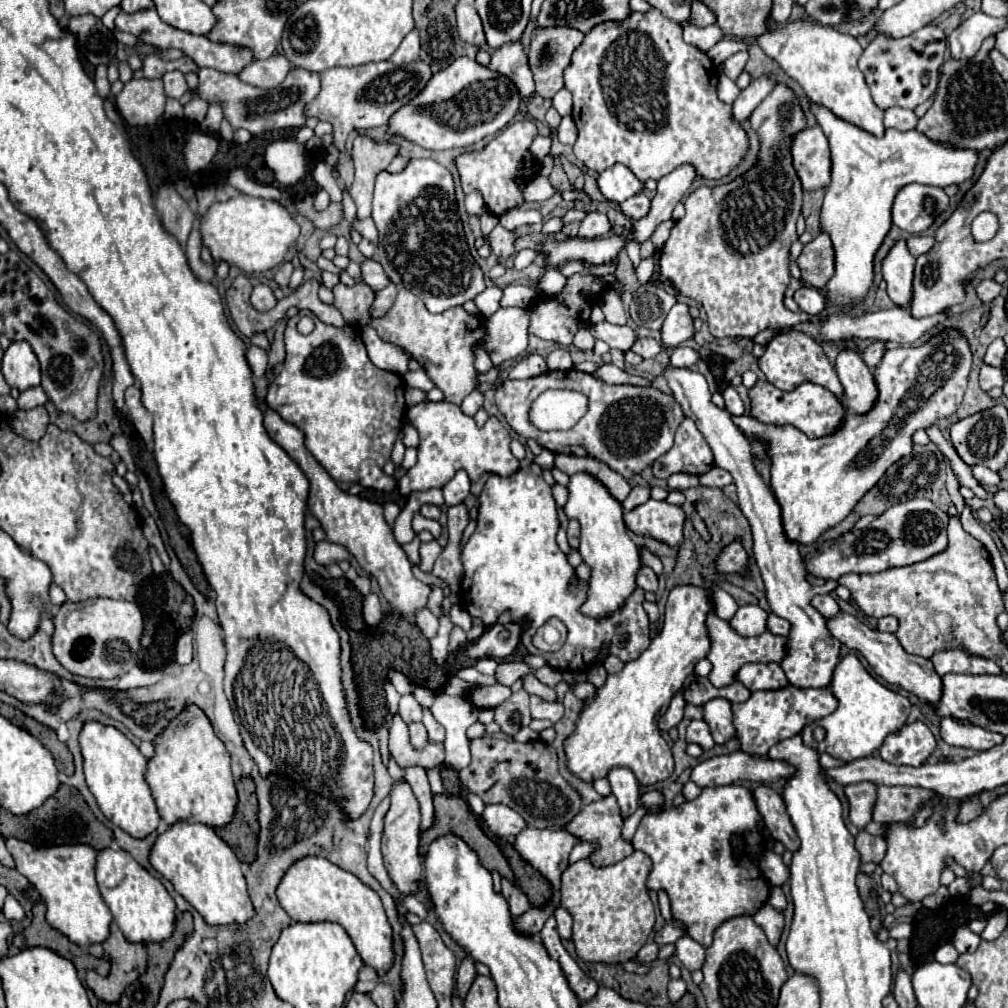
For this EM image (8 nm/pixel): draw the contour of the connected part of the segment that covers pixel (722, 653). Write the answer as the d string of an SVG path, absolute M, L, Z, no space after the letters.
M714 613L708 615L706 625L708 625L708 631L710 631L710 639L712 639L712 649L710 649L710 655L708 655L708 661L712 663L712 671L710 671L708 679L714 687L726 687L726 685L734 683L736 673L746 663L770 663L770 661L782 663L782 659L786 657L786 645L788 645L786 637L774 635L770 631L766 631L762 635L756 635L756 637L742 637L732 629L732 625L728 621L720 619Z

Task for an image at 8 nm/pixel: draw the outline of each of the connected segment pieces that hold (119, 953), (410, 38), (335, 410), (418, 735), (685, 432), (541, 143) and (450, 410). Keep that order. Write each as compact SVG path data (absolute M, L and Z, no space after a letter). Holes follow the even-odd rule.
M116 923L110 925L110 935L108 935L108 939L102 941L102 943L92 943L92 945L88 947L88 951L90 951L92 955L96 955L96 957L104 957L104 959L110 961L110 973L108 973L108 977L100 977L100 975L96 975L96 971L88 971L88 973L86 973L86 983L88 983L88 987L96 993L98 999L102 999L102 1001L106 1001L106 1003L116 1003L116 1001L120 999L120 995L124 993L124 989L126 989L138 975L142 975L142 973L146 971L146 947L144 947L144 943L130 943L130 941L126 941L126 937L122 935L122 931L118 929Z
M414 29L404 37L404 41L400 43L400 47L396 49L396 53L392 55L390 61L396 65L402 65L402 63L410 63L410 61L418 59L418 55L420 55L420 33L418 33L418 29Z
M308 309L288 319L284 341L286 361L268 387L266 403L304 431L308 451L334 481L360 483L376 491L392 491L396 481L386 477L382 467L390 459L406 415L406 385L402 377L378 369L370 361L356 325L326 325ZM304 315L310 315L316 323L310 335L300 335L296 331L296 323ZM370 397L374 403L366 405Z
M408 723L410 729L410 743L414 749L424 749L428 745L428 731L422 723Z
M684 417L678 431L676 431L676 439L674 439L674 447L664 453L662 457L658 457L652 465L652 473L654 477L658 479L668 479L672 473L692 473L692 475L702 475L706 471L712 469L712 459L714 459L714 453L710 451L704 435L698 431L698 427L694 425L694 421L690 417Z
M538 135L530 146L530 153L532 153L532 156L536 160L540 160L546 155L549 155L551 143L552 139L550 135L546 137Z
M448 401L418 403L408 409L408 417L420 433L420 445L418 463L410 467L398 483L402 497L408 497L410 491L430 491L434 487L444 487L458 469L466 469L470 479L476 481L482 473L510 477L520 467L520 461L510 451L510 435L496 417L490 417L484 427L478 427L472 417L464 415L458 405Z

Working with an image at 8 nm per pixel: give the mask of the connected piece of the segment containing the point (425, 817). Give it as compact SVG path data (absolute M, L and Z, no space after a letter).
M408 767L406 769L406 781L410 783L418 803L420 803L420 811L422 811L422 823L420 823L420 831L428 829L432 819L434 819L434 807L432 807L432 791L428 785L428 777L426 777L426 769L424 767Z

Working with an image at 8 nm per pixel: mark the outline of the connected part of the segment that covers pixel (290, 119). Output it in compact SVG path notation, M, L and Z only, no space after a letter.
M200 69L200 97L208 103L220 101L226 113L226 119L234 129L248 129L252 135L270 129L286 129L286 127L302 127L306 123L306 105L316 99L320 93L320 75L306 69L292 69L282 85L274 89L258 89L242 83L236 75L226 75L216 69Z

